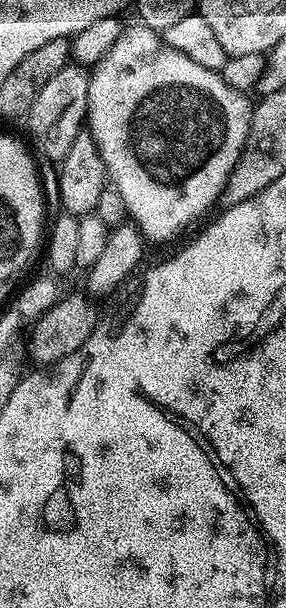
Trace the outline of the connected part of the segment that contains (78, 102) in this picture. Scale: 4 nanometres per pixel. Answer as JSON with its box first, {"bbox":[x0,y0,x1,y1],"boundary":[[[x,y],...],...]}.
{"bbox":[24,62,90,162],"boundary":[[[73,62],[59,70],[46,85],[36,94],[36,102],[32,102],[24,123],[30,127],[30,136],[34,139],[33,147],[43,152],[48,159],[60,162],[72,147],[76,134],[83,131],[88,120],[88,88],[90,72],[81,64]]]}

